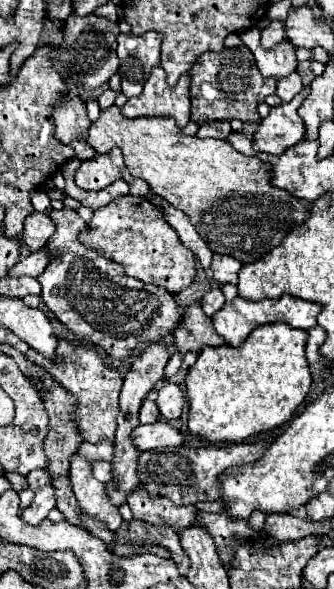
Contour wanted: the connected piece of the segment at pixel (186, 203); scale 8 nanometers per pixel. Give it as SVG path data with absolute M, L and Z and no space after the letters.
M110 106L102 110L100 118L92 122L90 130L78 138L86 140L98 154L106 154L114 146L120 148L124 154L124 162L134 178L142 178L154 194L166 198L174 208L182 210L212 252L234 256L242 264L250 264L252 260L268 254L286 238L286 234L294 226L302 224L310 216L310 206L306 200L298 200L286 190L272 188L268 164L262 164L258 158L242 156L224 140L198 138L196 134L186 136L180 132L174 118L142 116L128 120L120 114L118 106Z

